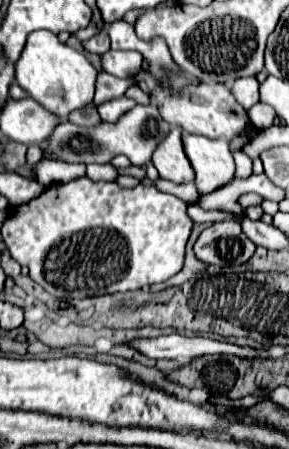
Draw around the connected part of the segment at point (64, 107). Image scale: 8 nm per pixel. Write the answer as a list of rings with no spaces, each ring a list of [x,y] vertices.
[[[36,30],[28,36],[24,52],[16,62],[16,82],[28,92],[30,98],[60,118],[66,118],[70,112],[80,110],[92,102],[96,76],[98,70],[84,54],[62,44],[52,32],[46,30]]]

